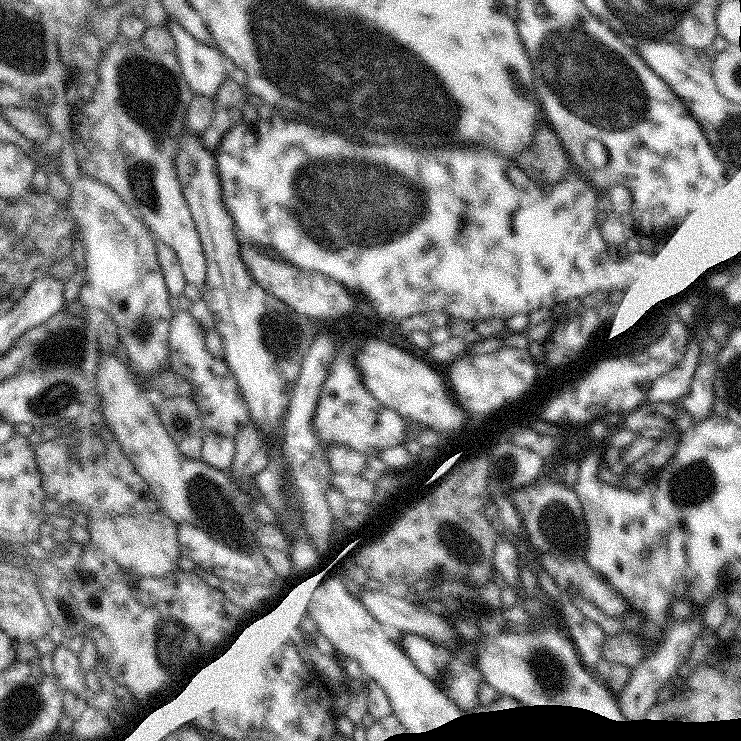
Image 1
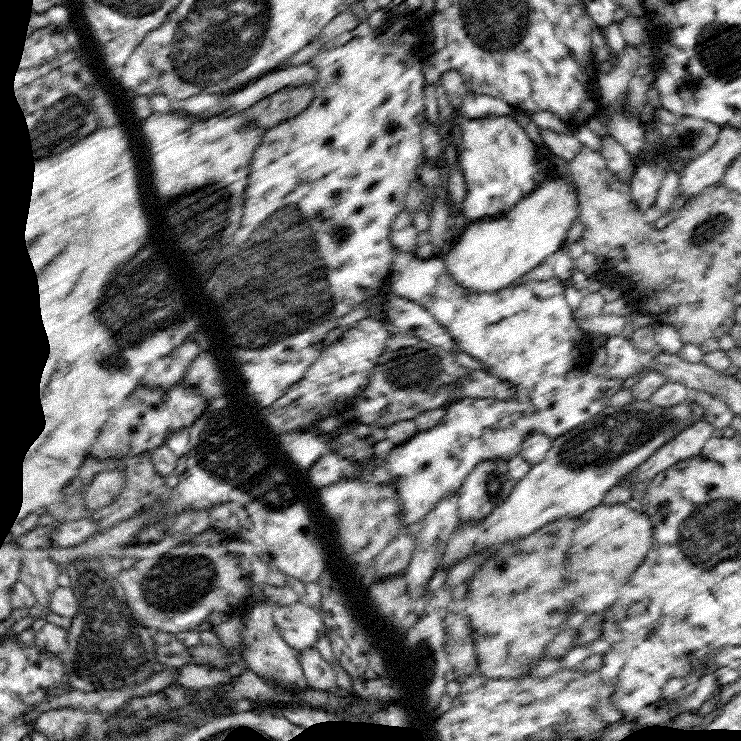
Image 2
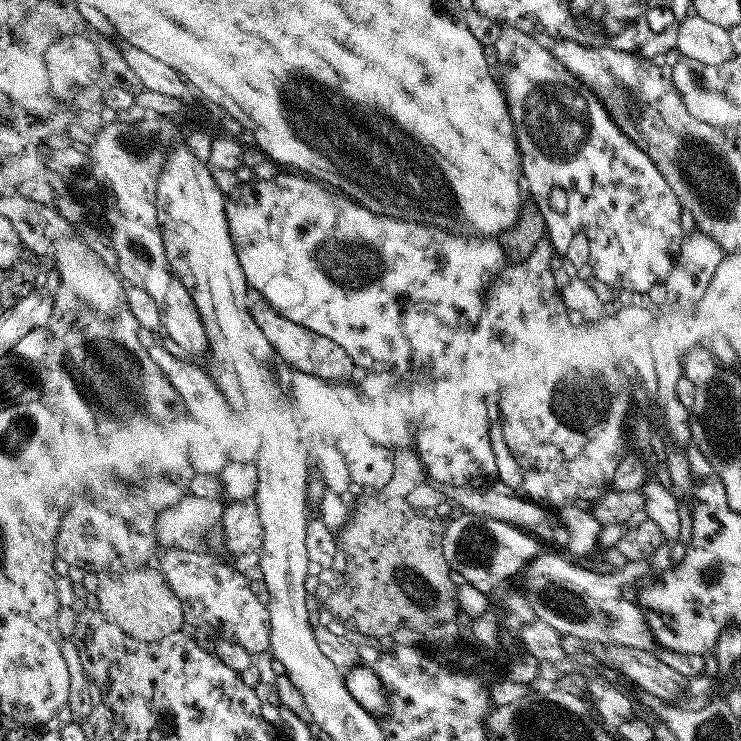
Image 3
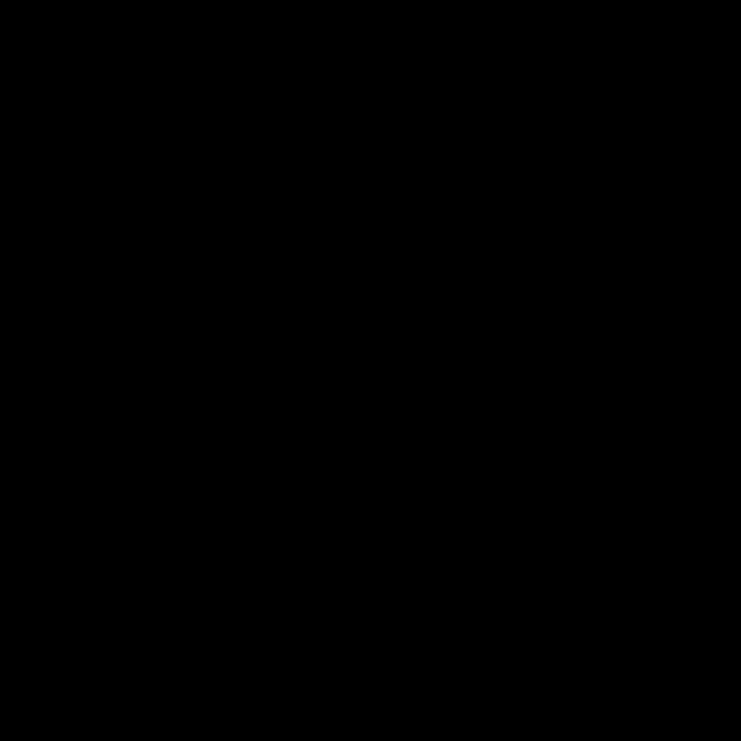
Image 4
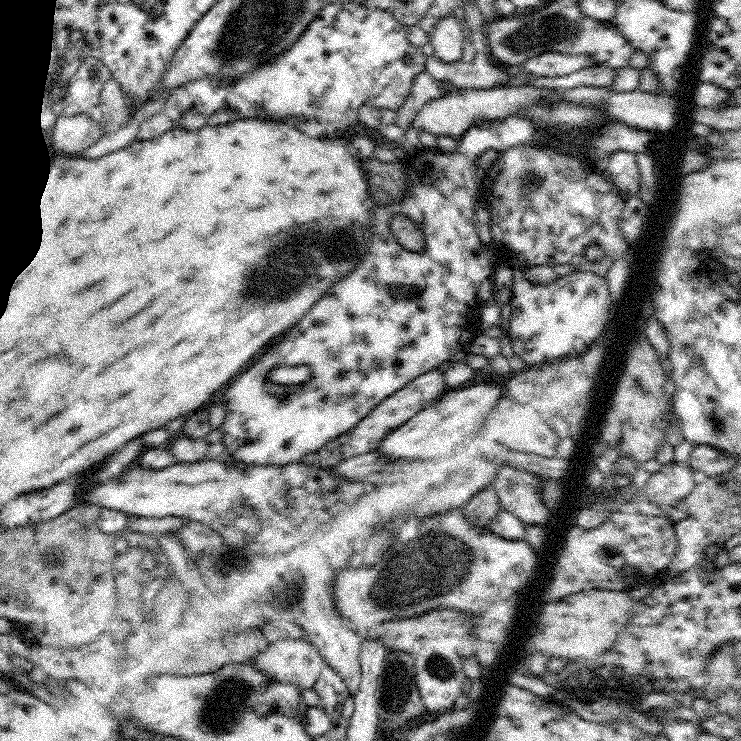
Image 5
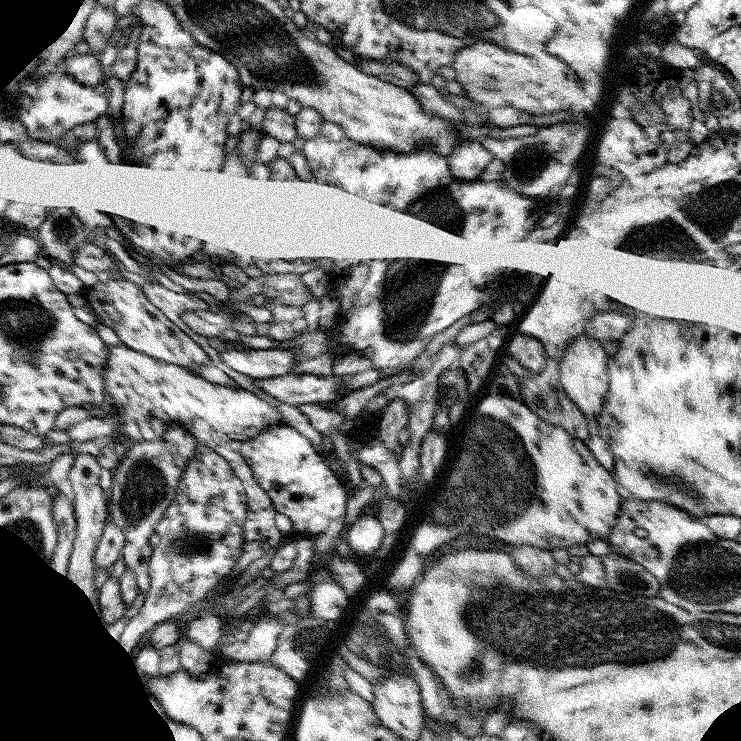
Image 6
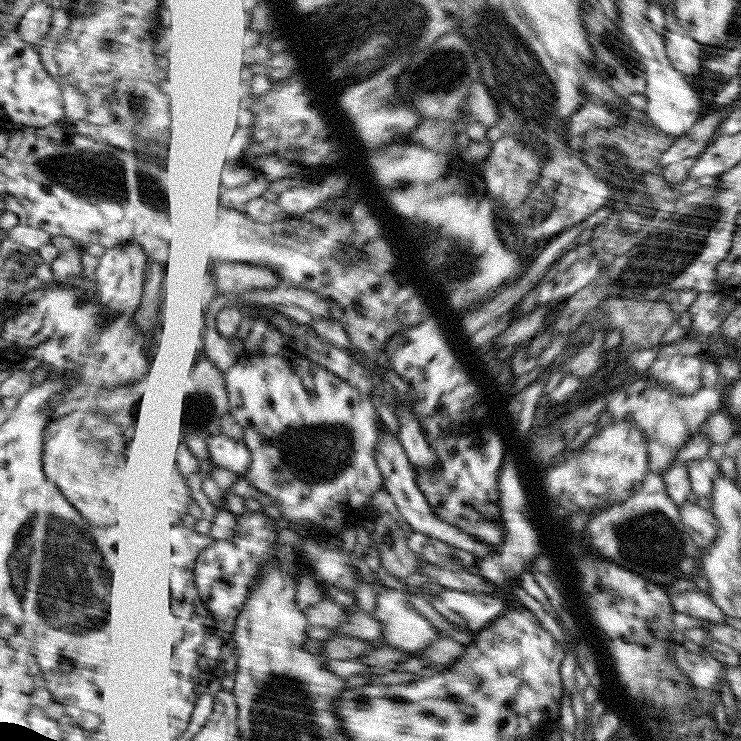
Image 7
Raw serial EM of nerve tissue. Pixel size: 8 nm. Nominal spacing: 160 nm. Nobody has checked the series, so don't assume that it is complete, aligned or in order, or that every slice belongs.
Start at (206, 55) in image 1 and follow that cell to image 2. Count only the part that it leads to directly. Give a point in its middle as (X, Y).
(333, 170)

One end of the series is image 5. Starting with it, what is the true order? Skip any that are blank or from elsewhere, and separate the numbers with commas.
5, 3, 1, 2, 6, 7

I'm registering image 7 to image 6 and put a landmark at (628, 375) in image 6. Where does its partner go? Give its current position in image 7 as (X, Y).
(266, 177)

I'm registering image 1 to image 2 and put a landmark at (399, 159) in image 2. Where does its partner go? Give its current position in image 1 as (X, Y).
(500, 287)

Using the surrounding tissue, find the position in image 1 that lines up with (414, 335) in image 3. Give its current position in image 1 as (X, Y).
(448, 286)

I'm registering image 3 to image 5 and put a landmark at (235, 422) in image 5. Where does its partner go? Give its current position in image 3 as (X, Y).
(253, 198)

